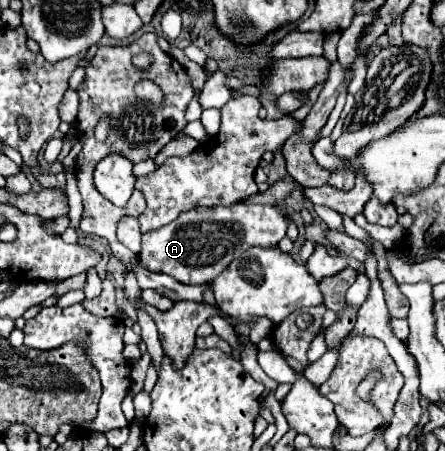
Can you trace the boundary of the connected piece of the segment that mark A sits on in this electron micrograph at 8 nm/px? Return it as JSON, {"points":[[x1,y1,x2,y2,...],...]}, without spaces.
{"points":[[214,206,182,212,174,222,142,234,140,260,154,272,174,276,186,284,212,282,234,258,250,246,276,246,286,236,286,220,274,206]]}

